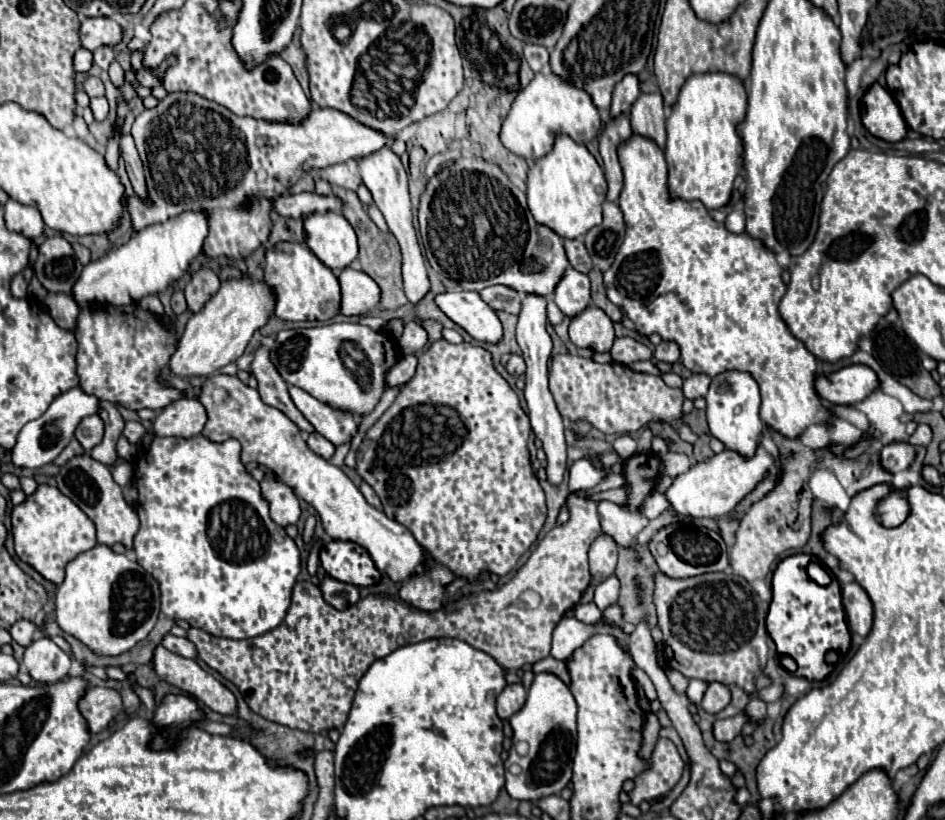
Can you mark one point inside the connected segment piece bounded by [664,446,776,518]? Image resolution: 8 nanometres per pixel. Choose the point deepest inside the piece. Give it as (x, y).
(711, 488)

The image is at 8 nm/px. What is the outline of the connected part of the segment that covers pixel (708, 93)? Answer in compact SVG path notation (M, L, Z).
M706 72L706 74L692 74L672 106L672 114L666 120L666 132L668 132L668 142L664 148L666 162L668 162L668 186L670 194L678 196L682 200L702 200L702 204L708 210L722 208L728 204L730 194L732 194L732 184L734 178L742 170L742 146L740 146L740 136L736 132L738 122L746 114L746 88L744 82L728 72Z

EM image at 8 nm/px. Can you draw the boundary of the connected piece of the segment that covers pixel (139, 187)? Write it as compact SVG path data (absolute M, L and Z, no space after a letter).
M122 134L120 148L122 148L122 156L124 156L124 162L126 162L126 170L128 170L132 186L134 186L134 192L140 200L146 202L148 190L146 190L146 180L144 180L144 168L142 168L142 162L140 162L140 156L138 156L138 150L134 146L132 136Z

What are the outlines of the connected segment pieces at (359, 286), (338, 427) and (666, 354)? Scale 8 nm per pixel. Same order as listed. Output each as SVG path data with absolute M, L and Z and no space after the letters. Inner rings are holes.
M344 268L338 280L342 288L344 316L366 316L376 310L380 300L380 288L368 274L354 268Z
M288 386L288 392L296 408L306 416L306 420L316 428L316 432L328 438L334 446L348 442L356 434L358 426L352 412L342 412L328 404L322 404L320 400L314 400L314 396L294 386Z
M660 342L656 346L656 352L654 352L654 358L656 360L662 360L662 362L668 362L668 364L674 364L678 358L680 358L680 352L678 352L678 346L674 342Z

